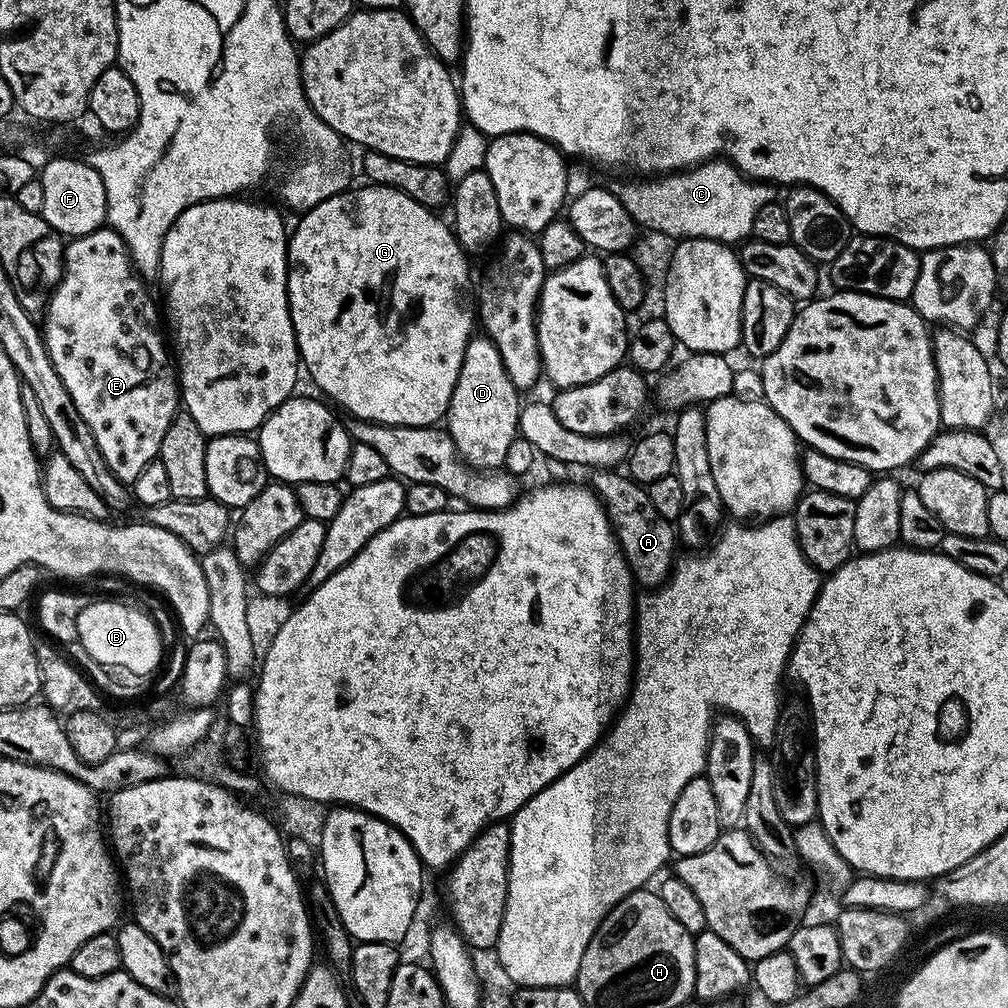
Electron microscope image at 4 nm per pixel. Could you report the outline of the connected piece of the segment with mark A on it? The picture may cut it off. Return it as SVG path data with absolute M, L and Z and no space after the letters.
M596 470L591 473L592 481L590 487L595 492L596 497L603 504L608 521L612 523L612 530L616 533L616 541L620 543L620 552L626 558L628 569L632 571L633 581L637 585L640 584L644 590L655 590L661 588L672 575L672 570L676 566L678 559L678 533L674 527L673 521L662 518L662 514L658 514L654 502L650 502L647 487L641 486L635 480L627 475L621 474L616 470Z

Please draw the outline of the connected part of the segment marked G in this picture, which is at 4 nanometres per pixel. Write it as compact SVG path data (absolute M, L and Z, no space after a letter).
M367 186L368 188L360 188L356 193L353 191L347 198L349 200L341 199L339 201L340 208L336 208L337 201L335 199L322 202L318 206L311 208L309 212L303 213L299 217L300 225L295 229L291 229L288 238L288 309L290 310L290 318L292 319L292 328L296 332L296 347L298 349L299 359L308 367L308 372L312 375L312 380L329 396L329 401L337 400L342 407L349 413L349 417L357 420L369 420L375 424L397 424L398 426L432 426L437 422L445 419L448 411L448 403L454 394L454 386L458 382L458 374L462 370L462 362L464 361L464 351L468 345L469 340L473 339L474 331L472 332L472 324L474 328L474 312L464 305L464 287L468 284L468 260L464 257L464 252L460 249L460 244L456 241L456 236L439 220L437 213L433 209L422 206L418 202L414 202L414 198L410 198L404 192L399 192L393 188L381 188L379 186Z

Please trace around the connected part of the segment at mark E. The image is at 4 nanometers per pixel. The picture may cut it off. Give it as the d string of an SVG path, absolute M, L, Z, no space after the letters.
M101 226L90 234L69 239L64 249L64 273L60 283L47 298L46 311L43 313L43 316L45 315L44 324L42 322L44 346L49 354L50 362L53 363L54 370L58 372L58 377L62 378L62 383L70 392L74 405L89 426L90 433L93 434L98 444L98 450L101 451L106 466L123 482L136 480L138 474L142 474L142 470L146 470L148 463L159 457L162 438L166 438L166 430L170 430L172 421L176 419L178 409L182 404L177 365L170 355L169 345L168 348L164 345L164 336L160 333L159 326L156 325L156 304L152 301L147 286L139 278L141 279L133 265L132 257L128 255L128 247L124 245L124 240L112 228Z

